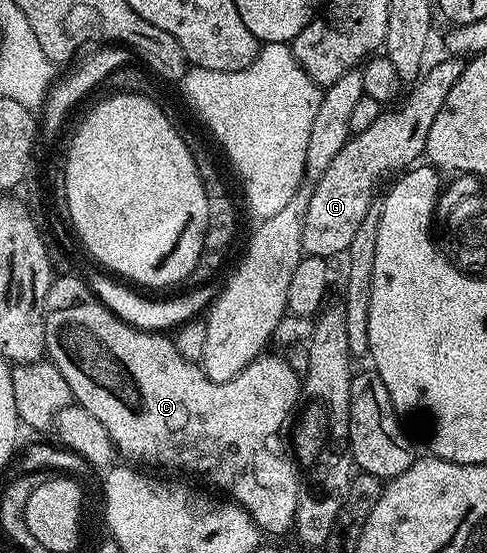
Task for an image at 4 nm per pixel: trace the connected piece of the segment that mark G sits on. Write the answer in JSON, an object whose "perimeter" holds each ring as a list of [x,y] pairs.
{"perimeter":[[[448,55],[445,58],[432,70],[429,68],[409,88],[413,89],[400,109],[394,113],[381,112],[380,117],[366,127],[366,131],[349,136],[342,151],[334,155],[334,163],[330,163],[330,167],[326,167],[324,174],[315,182],[310,207],[306,207],[300,240],[300,248],[307,256],[332,259],[335,253],[347,254],[362,219],[366,219],[368,209],[374,204],[372,192],[380,176],[384,172],[395,174],[407,170],[417,160],[415,157],[424,153],[430,127],[438,111],[442,111],[442,103],[446,103],[450,87],[458,83],[465,66],[459,56]]]}

